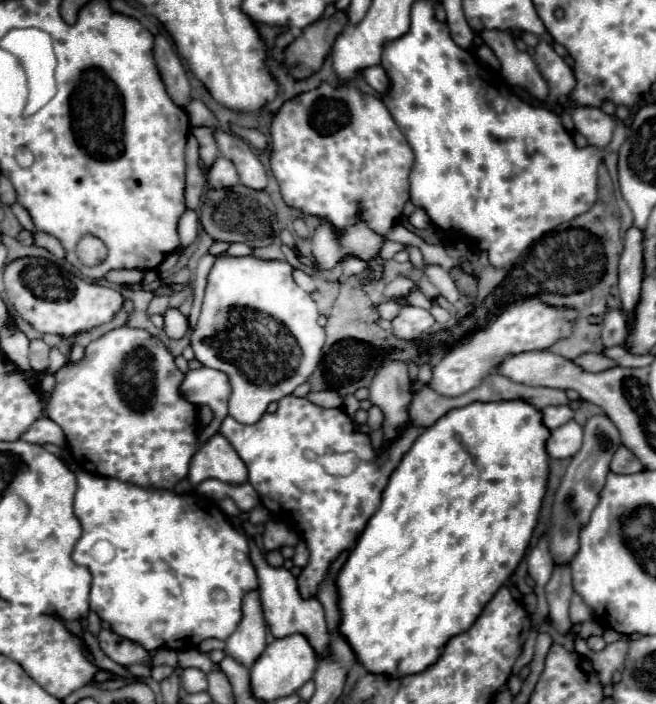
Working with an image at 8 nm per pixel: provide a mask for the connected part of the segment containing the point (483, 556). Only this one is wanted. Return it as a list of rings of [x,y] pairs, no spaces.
[[[511,399],[511,401],[475,401],[459,409],[451,409],[443,417],[439,417],[431,427],[423,429],[415,443],[409,447],[409,451],[403,455],[395,471],[391,473],[387,487],[383,489],[381,505],[375,511],[375,515],[367,521],[363,533],[359,535],[349,559],[341,567],[337,575],[337,589],[339,589],[339,609],[341,609],[341,635],[347,637],[351,643],[357,661],[371,673],[385,673],[391,677],[403,677],[411,673],[419,673],[427,669],[431,663],[437,661],[437,657],[443,651],[443,645],[459,633],[465,633],[483,607],[489,603],[489,599],[495,595],[495,591],[509,579],[515,565],[509,567],[509,563],[519,563],[525,555],[533,529],[539,519],[539,509],[547,491],[547,479],[549,479],[549,455],[545,451],[545,439],[549,439],[549,429],[541,423],[541,409],[527,403],[525,399]]]

